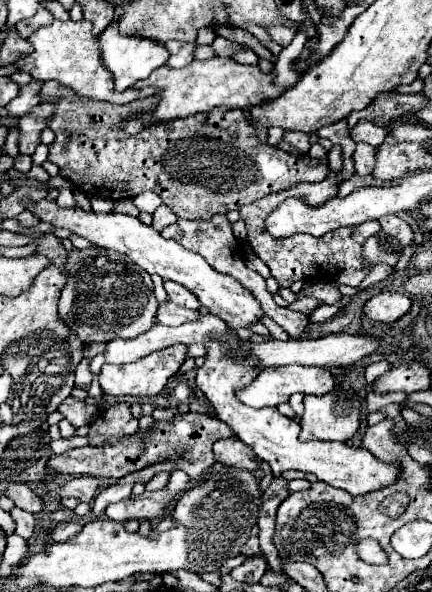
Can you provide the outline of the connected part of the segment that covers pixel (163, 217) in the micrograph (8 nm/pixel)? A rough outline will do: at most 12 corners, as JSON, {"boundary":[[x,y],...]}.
{"boundary":[[164,203],[154,211],[156,229],[172,225],[176,217]]}

